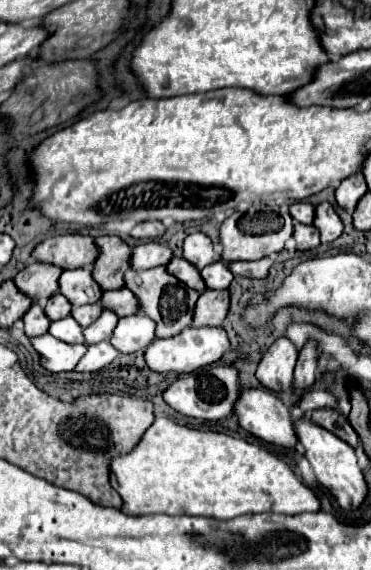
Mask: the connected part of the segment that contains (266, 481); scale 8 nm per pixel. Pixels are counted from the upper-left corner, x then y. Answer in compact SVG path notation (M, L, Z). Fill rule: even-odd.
M155 418L155 422L141 436L139 444L123 456L115 456L109 462L111 486L119 492L123 514L185 514L185 516L207 516L215 520L231 520L243 514L303 514L317 512L319 498L313 488L303 484L275 452L269 452L259 442L248 442L226 433L209 429L192 428L175 424L169 418Z

